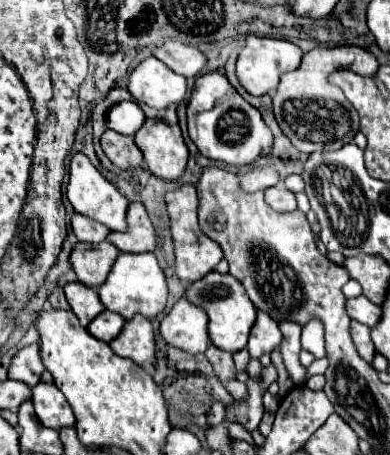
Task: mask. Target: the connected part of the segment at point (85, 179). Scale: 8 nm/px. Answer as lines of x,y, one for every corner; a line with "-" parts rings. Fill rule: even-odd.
84,153
72,155
68,175
70,175
70,179
68,179
66,197
72,203
76,213
82,213
86,217
92,217
92,219
104,223
110,231
124,231
126,229
126,209
128,209
126,197
120,195
116,191
116,187
98,173
98,169
88,161
88,157

